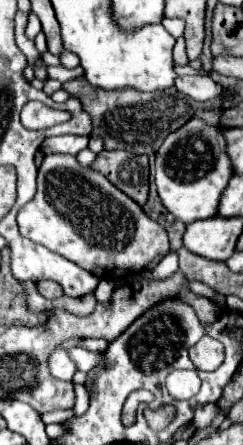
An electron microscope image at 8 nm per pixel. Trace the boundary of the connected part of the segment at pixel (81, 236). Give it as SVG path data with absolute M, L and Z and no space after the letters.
M70 154L44 156L38 168L36 196L18 212L18 226L22 236L46 246L48 250L64 256L66 260L78 264L102 280L116 280L126 274L142 272L156 254L170 252L168 234L158 222L154 222L122 190L116 190L116 186L106 176L92 170L90 166L80 166L78 160Z

